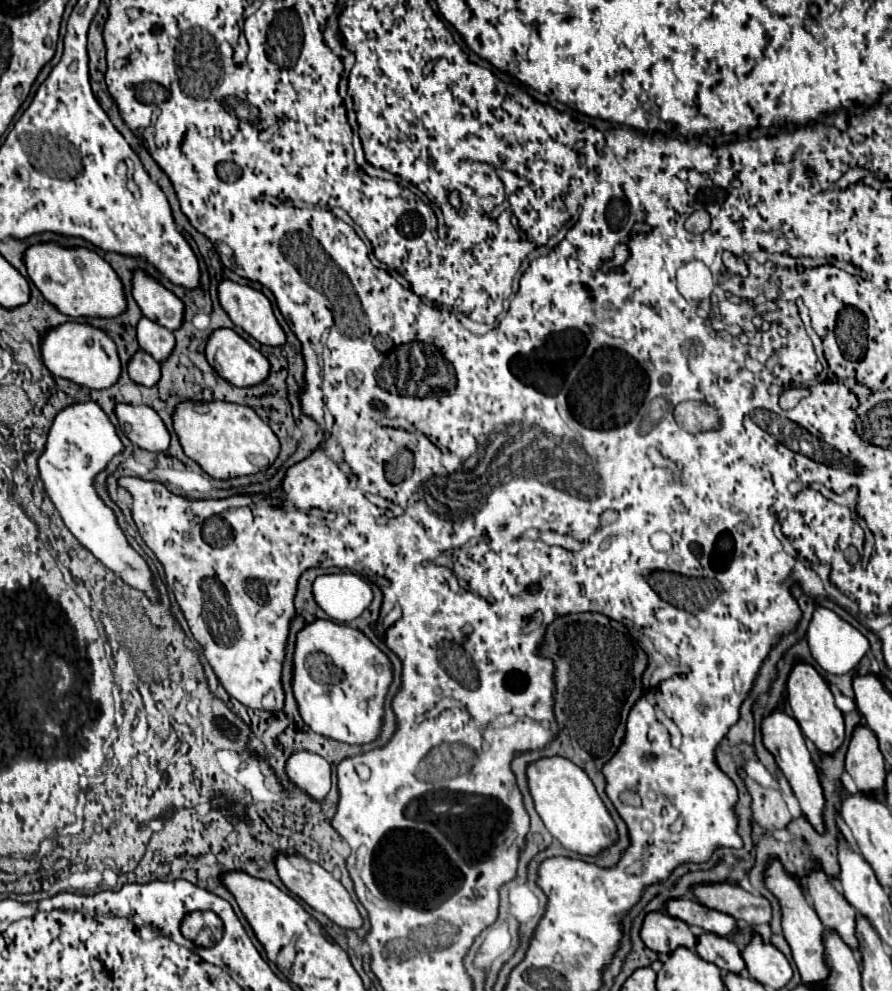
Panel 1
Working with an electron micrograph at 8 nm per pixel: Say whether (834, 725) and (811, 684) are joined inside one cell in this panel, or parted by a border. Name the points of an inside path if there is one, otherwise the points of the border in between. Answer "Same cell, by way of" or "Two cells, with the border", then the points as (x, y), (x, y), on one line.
Same cell, by way of (822, 705)

